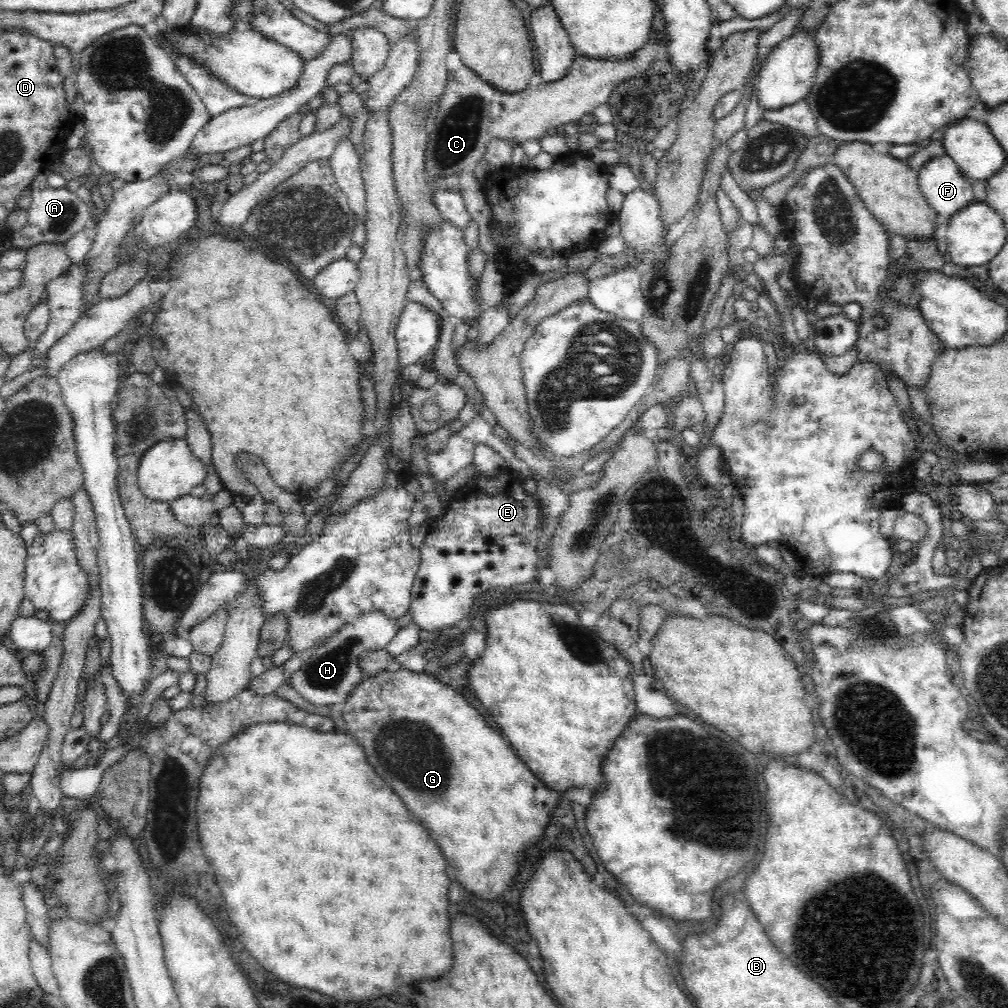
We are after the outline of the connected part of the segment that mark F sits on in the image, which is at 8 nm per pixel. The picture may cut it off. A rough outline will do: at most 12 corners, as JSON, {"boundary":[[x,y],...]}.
{"boundary":[[947,154],[917,179],[947,220],[974,202],[971,180]]}

